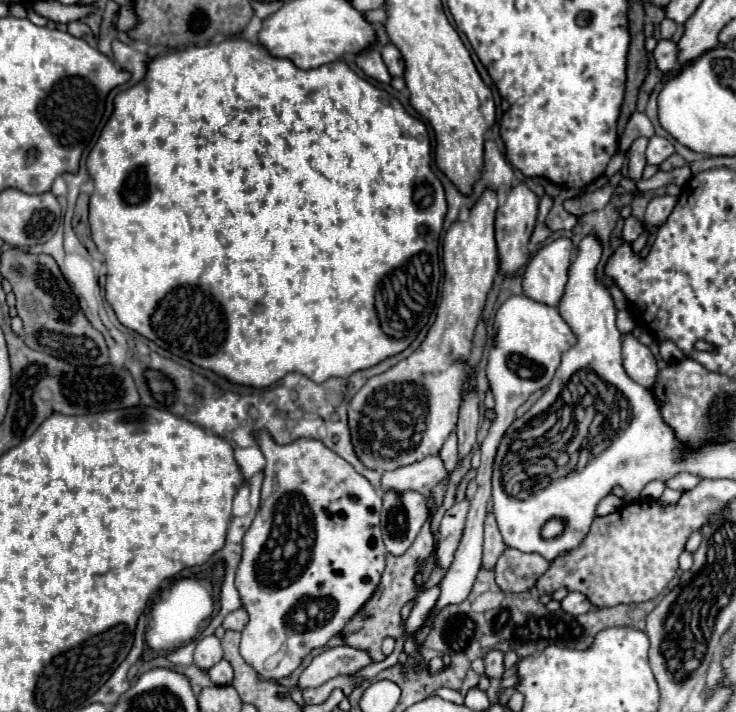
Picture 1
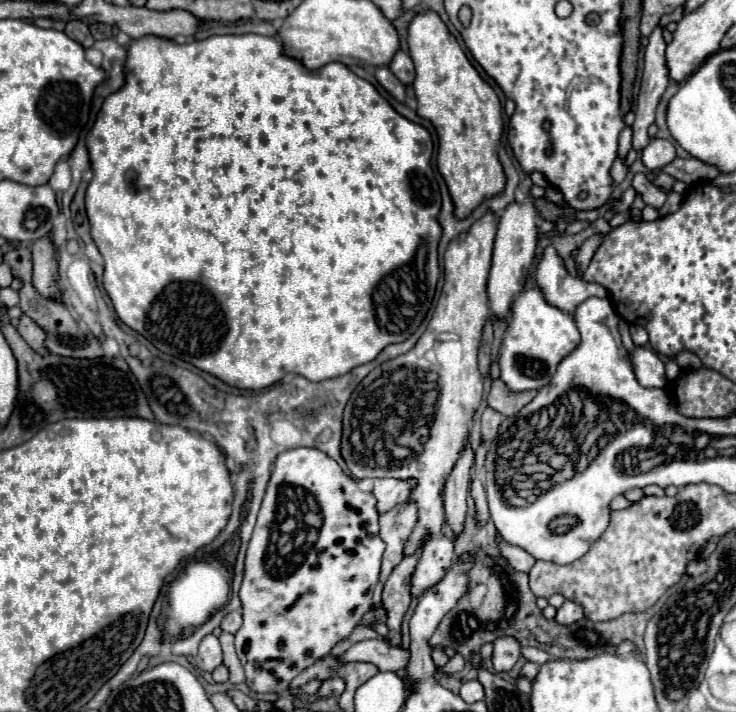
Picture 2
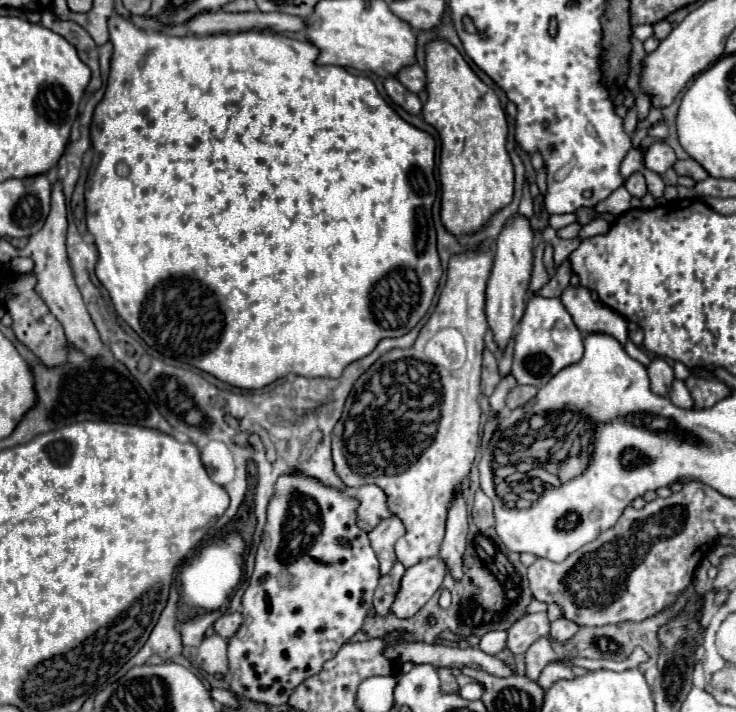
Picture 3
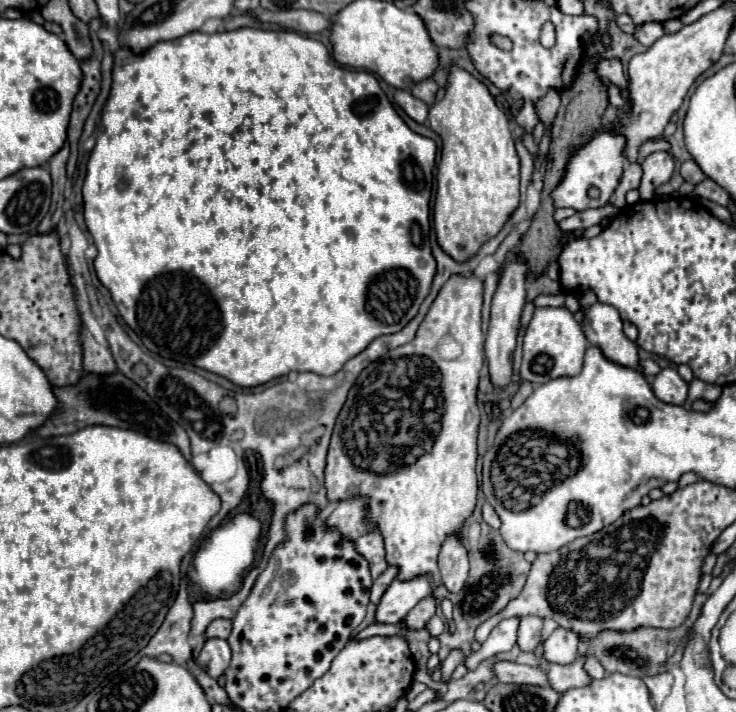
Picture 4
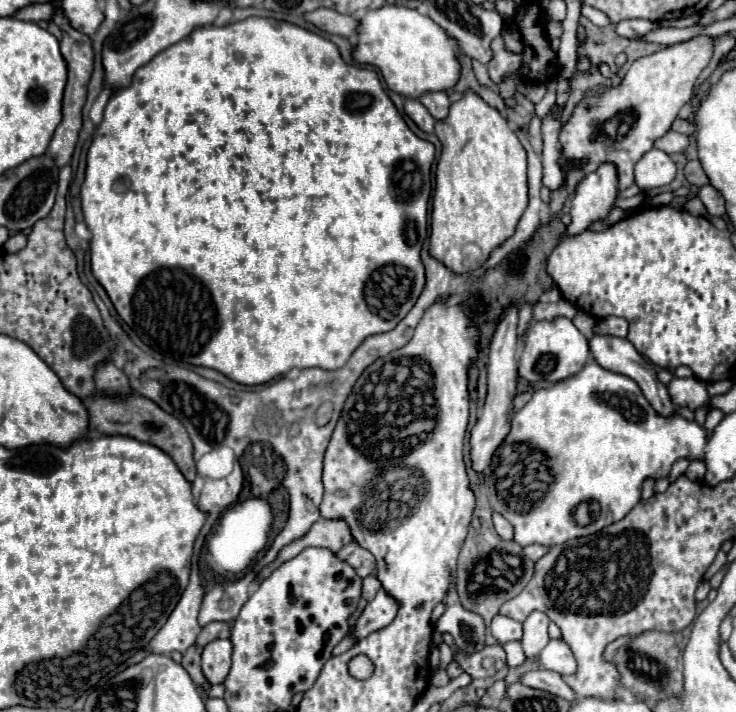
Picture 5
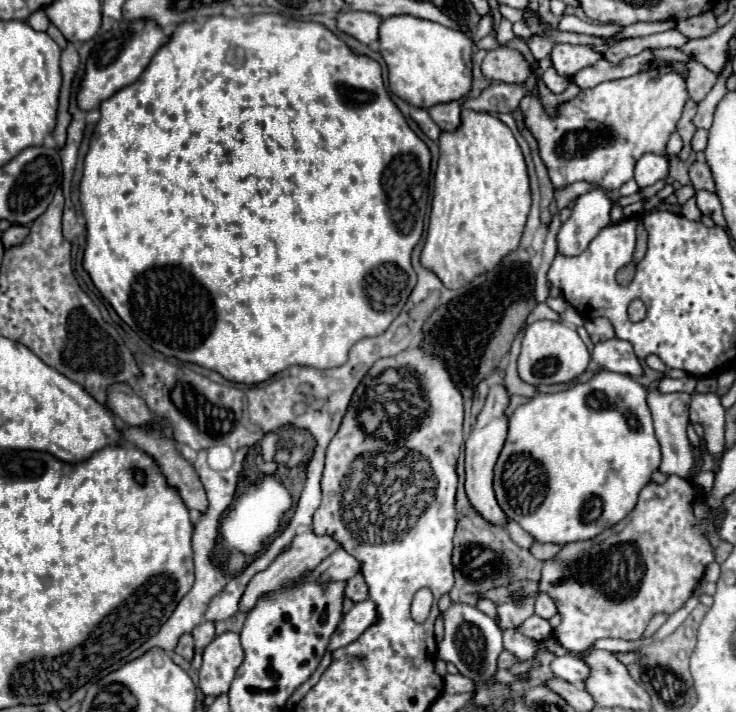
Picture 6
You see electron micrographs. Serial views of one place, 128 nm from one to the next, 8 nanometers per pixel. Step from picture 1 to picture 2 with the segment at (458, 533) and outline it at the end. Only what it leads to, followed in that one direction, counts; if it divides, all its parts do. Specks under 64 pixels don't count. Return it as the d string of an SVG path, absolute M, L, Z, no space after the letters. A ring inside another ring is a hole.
M438 536L432 538L416 564L416 570L410 578L410 594L412 598L420 598L426 590L430 590L434 584L438 584L446 572L452 568L454 560L454 542L450 538Z

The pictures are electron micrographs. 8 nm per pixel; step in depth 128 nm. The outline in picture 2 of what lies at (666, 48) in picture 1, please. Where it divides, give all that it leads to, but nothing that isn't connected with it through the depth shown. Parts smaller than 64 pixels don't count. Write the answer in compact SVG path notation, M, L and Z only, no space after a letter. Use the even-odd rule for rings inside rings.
M658 26L650 38L648 46L644 52L644 76L642 76L642 86L640 86L640 96L638 96L638 108L636 108L636 120L632 124L634 138L632 146L636 150L642 150L650 138L648 138L648 126L654 122L656 106L660 102L660 96L664 94L668 86L668 70L664 64L664 50L666 42L662 38L662 28Z

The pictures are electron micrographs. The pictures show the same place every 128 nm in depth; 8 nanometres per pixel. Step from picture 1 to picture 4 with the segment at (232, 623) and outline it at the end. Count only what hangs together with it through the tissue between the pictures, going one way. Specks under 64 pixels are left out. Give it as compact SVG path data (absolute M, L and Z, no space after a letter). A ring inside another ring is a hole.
M218 618L206 628L206 638L228 638L232 632L232 622Z

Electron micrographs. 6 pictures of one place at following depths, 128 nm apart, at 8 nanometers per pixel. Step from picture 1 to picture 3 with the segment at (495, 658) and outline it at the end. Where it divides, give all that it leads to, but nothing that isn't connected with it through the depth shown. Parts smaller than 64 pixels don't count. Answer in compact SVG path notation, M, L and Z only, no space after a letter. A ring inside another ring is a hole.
M544 612L540 614L528 614L520 618L508 632L508 650L514 654L522 654L534 644L540 636L546 636L550 628L550 622Z

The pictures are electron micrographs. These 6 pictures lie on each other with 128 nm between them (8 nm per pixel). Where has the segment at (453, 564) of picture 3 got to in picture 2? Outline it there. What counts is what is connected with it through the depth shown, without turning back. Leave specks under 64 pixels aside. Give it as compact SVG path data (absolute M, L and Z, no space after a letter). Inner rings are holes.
M466 446L460 460L456 462L446 488L444 488L444 510L446 510L446 522L454 536L462 534L464 520L466 520L466 496L468 496L468 484L470 484L470 466L474 464L472 448Z

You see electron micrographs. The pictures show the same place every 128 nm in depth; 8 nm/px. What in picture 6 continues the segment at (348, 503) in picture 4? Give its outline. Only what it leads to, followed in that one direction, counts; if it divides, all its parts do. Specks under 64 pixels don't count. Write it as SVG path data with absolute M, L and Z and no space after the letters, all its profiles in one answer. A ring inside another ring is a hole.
M312 532L298 534L298 536L292 540L292 546L290 546L288 552L280 552L280 554L276 556L276 560L274 560L264 572L258 572L258 574L250 580L250 584L246 586L246 592L244 592L242 598L240 598L240 606L238 606L240 612L250 612L250 610L256 608L256 604L258 604L258 600L260 600L262 596L270 596L272 592L278 592L278 590L282 590L282 588L288 588L290 584L296 582L296 578L298 578L302 572L316 568L316 564L320 564L326 556L330 556L330 554L332 554L334 550L338 550L338 548L340 548L340 544L336 544L336 540L332 540L330 536L316 536L316 534L312 534Z

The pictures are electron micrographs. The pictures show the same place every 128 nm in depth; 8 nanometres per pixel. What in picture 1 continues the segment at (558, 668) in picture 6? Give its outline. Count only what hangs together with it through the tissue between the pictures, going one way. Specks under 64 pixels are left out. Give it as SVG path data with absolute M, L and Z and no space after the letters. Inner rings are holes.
M570 592L564 600L562 600L562 610L572 614L572 616L578 616L578 614L584 614L590 610L590 602L586 600L586 596L582 596L580 592Z

